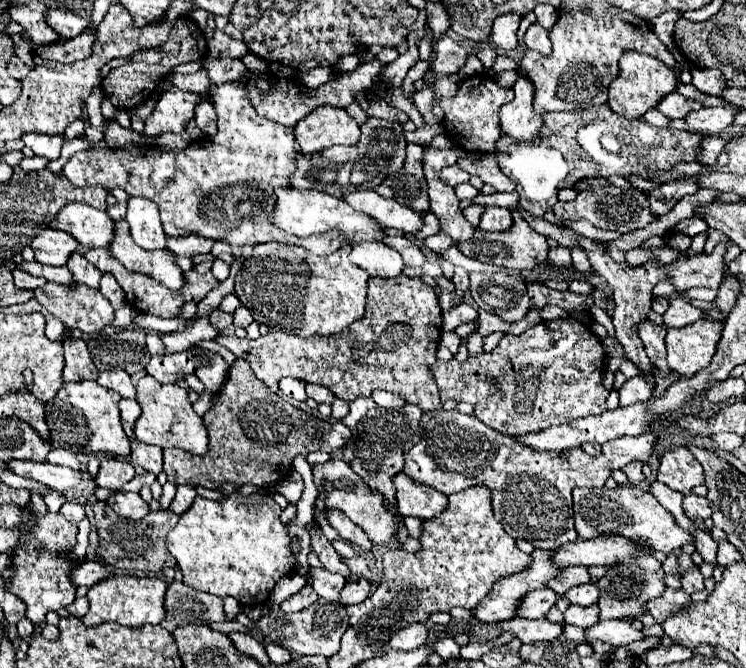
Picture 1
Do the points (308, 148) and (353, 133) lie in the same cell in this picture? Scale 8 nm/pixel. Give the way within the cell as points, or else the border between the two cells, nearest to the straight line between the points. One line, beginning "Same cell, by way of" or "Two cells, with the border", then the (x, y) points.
Same cell, by way of (330, 131)

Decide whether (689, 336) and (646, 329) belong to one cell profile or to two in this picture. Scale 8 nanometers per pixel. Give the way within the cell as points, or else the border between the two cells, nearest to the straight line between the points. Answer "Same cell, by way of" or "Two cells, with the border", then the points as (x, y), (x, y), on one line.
Two cells, with the border (666, 329), (666, 361), (668, 362), (669, 368), (672, 370), (672, 372)

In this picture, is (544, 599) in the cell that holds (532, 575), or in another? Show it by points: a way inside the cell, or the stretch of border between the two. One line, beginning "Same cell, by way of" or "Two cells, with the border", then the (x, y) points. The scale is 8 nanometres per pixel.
Two cells, with the border (518, 615), (522, 601), (524, 601), (524, 599), (528, 597), (528, 595), (532, 593), (533, 590), (545, 589), (546, 587), (548, 587)

